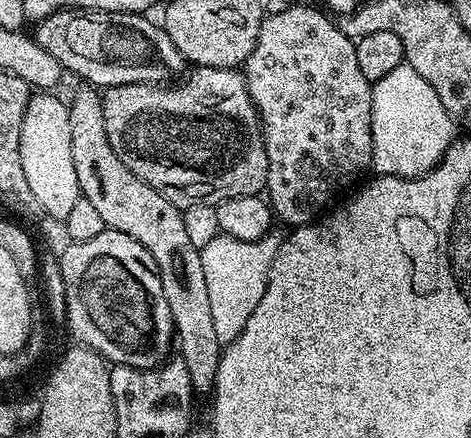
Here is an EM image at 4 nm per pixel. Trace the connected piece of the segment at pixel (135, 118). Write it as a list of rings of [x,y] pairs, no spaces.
[[[195,67],[192,70],[192,75],[188,77],[184,83],[179,83],[176,87],[163,87],[167,85],[156,85],[153,83],[126,83],[125,85],[117,85],[116,87],[108,87],[102,92],[101,98],[103,101],[103,116],[105,117],[105,137],[109,137],[109,145],[113,145],[113,153],[117,153],[117,157],[121,157],[121,161],[127,168],[133,173],[137,173],[137,177],[141,177],[141,181],[145,181],[153,189],[157,189],[162,193],[164,197],[170,201],[174,207],[184,208],[189,205],[205,205],[217,204],[226,199],[232,199],[233,197],[249,197],[250,195],[260,194],[266,188],[267,185],[267,170],[269,169],[269,157],[265,153],[265,141],[263,140],[263,125],[259,121],[259,115],[255,112],[255,106],[253,101],[249,97],[249,89],[247,88],[247,80],[243,78],[242,74],[235,69],[213,69],[212,67]]]

